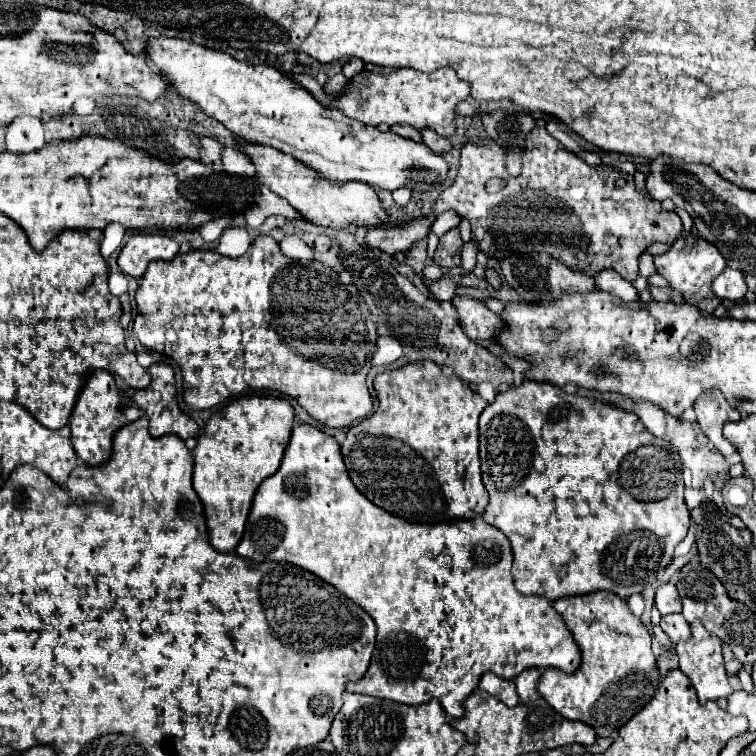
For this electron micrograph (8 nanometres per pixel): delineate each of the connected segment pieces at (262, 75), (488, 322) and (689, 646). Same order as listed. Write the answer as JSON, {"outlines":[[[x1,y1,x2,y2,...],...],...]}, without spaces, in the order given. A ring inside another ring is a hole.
{"outlines":[[[183,38,149,40,147,60,175,82,181,96,199,104,207,116,219,120,235,136,291,154,329,180,361,180,383,190,405,186,415,192,431,192,447,180,449,162,443,154,429,150,425,142,381,132,379,128,375,128,373,140,373,136,365,134,363,124,357,124,339,110,321,106,305,88,281,76,277,68,253,66]],[[455,294,453,306,459,314,459,324,463,332,475,342,493,342,499,330,503,330,505,326,497,314,493,314,483,302,471,296]],[[699,620,691,624,691,638,687,642,675,644,675,654,679,658,679,670,691,680,693,688,697,690,699,702,705,704,709,700,719,700,731,696,733,688,729,686,727,672,723,668,723,654,721,654,721,640,717,636,711,636]]]}

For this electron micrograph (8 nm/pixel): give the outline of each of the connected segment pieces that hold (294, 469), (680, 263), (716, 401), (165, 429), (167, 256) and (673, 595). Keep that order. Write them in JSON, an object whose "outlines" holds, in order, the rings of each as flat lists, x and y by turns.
{"outlines":[[[297,424,293,428,293,434,291,434,291,440,287,444,287,450,285,450,285,456,281,460,279,470,273,476,269,476,267,480,261,482,261,486,255,494,251,512,249,512,249,520,247,520,247,526,245,526,243,540,241,540,241,544,237,546,235,552,239,556,243,556,247,560,255,560,255,562,277,560,277,562,295,564,299,568,307,568,311,574,319,576,321,580,327,580,327,584,339,588,339,592,343,592,347,598,351,598,355,604,359,604,365,612,369,612,369,616,375,620,375,626,377,626,377,644,375,644,375,650,373,650,369,670,365,672,365,676,359,682,349,684,347,692,369,694,369,696,375,696,375,698,385,698,385,700,401,702,401,704,407,704,407,706,417,706,417,704,423,704,431,698,437,698,449,718,460,718,464,714,464,708,461,706,463,700,477,688,477,684,479,684,479,680,485,672,493,672,499,678,513,680,525,668,559,668,559,670,565,670,565,672,575,672,581,664,581,652,575,646,575,640,573,640,571,632,567,630,567,626,563,624,561,616,557,616,557,612,549,604,549,600,543,598,543,596,525,596,525,594,519,594,515,590,513,576,511,576,513,550,511,550,511,544,509,544,507,536,501,530,497,530,495,526,487,524,481,518,455,520,455,522,447,522,447,524,411,524,411,522,405,522,405,520,381,510,379,506,369,502,351,482,351,478,345,470,337,440,333,436,321,432,319,428,309,426,309,424]],[[681,232,665,254,655,254,653,256,653,264,655,264,657,272,669,282,669,286,673,290,681,292,685,300,689,300,693,304,699,304,701,310,705,310,705,300,711,294,711,282,717,274,721,274,725,270,727,260,721,256,721,252,713,244,705,242,697,234]],[[709,390,709,392,705,392,703,396,699,396,699,402,693,404,693,410,695,410,695,414,697,414,697,424,701,426,703,434,711,440,711,444,713,444,725,458,731,456,731,454,735,454,733,444,731,444,729,440,725,440,725,436,723,436,723,424,725,424,727,420,735,420,735,418,731,418,731,404,723,398,723,394,721,394,719,390]],[[157,362,157,364,153,364,149,368,149,374,151,374,151,384,147,388,143,388,143,390,137,390,135,396,133,396,133,400,137,402,137,406,149,418,149,432,151,432,151,436,159,438,159,436,165,436,165,434,177,434,181,440,197,436,199,434,197,422,179,410,179,404,177,404,177,398,175,398,177,390,175,390,173,368,169,364]],[[135,234,119,252,119,268,127,276,141,278,153,260,173,260,179,252,177,240,163,234]],[[667,582,661,588,657,588,655,592,655,606,661,612,661,616,665,614,673,614,673,612,681,612,682,603,675,584]]]}

